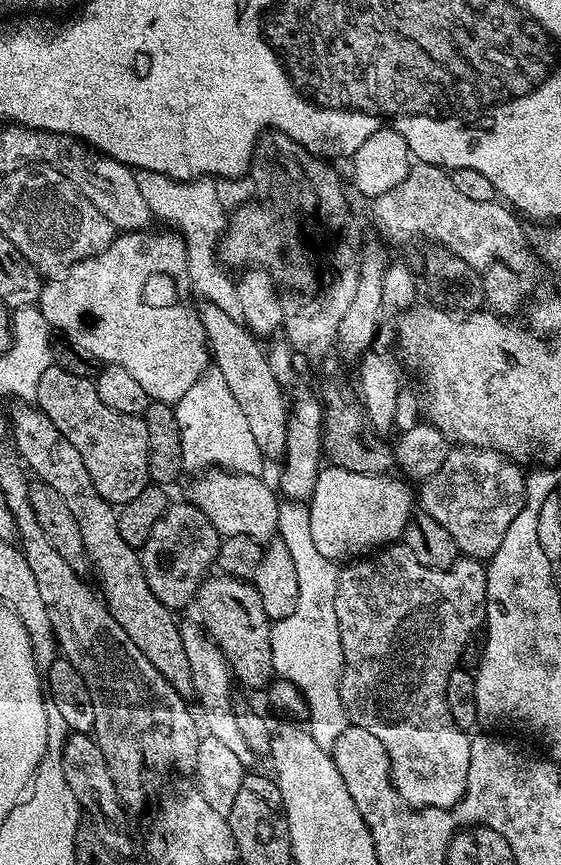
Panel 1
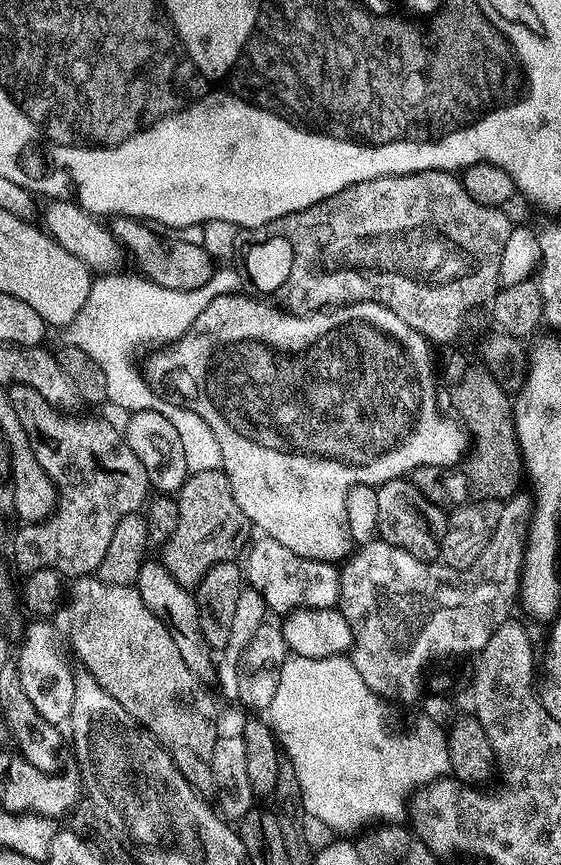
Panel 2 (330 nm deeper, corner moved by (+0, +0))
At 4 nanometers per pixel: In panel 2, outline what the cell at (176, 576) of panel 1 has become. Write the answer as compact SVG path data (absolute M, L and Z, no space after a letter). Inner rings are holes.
M220 468L191 473L178 491L178 499L178 526L163 545L162 563L183 588L192 590L214 565L236 560L245 551L254 526L242 514L242 506L234 502L230 478Z

